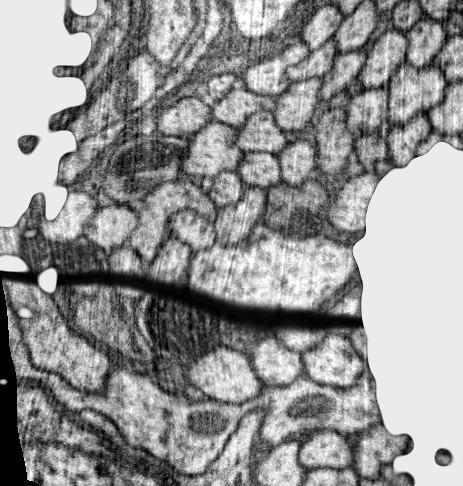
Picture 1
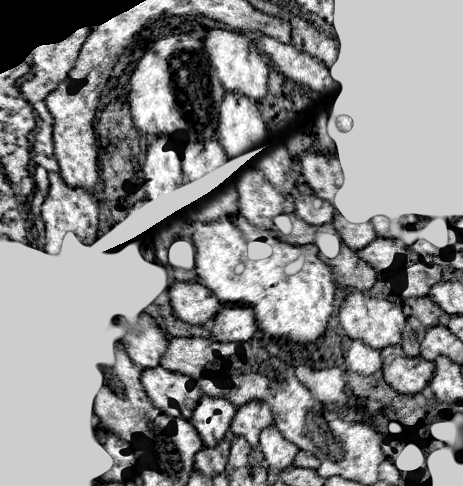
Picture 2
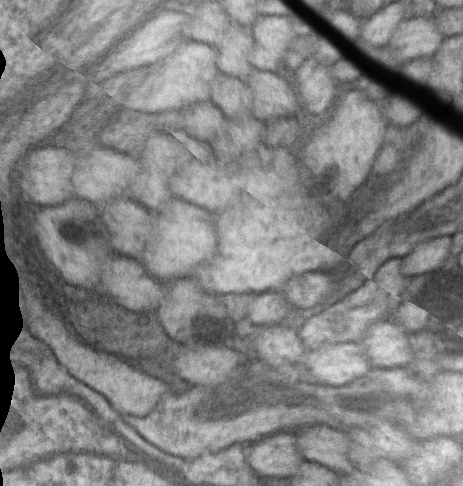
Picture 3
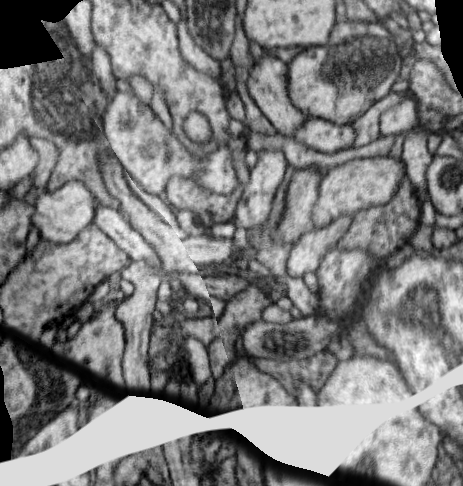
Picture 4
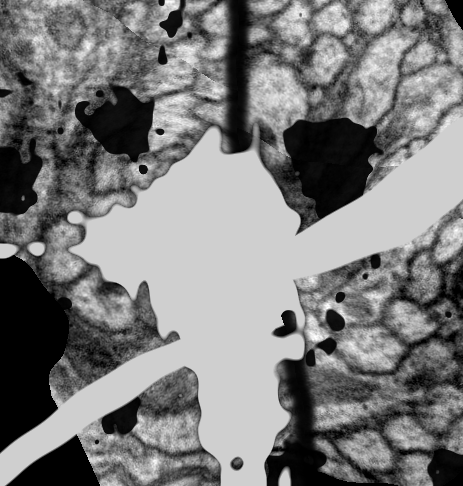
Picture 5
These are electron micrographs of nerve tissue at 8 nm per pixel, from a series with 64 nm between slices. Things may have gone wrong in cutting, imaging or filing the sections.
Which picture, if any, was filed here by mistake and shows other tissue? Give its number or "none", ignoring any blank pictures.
4

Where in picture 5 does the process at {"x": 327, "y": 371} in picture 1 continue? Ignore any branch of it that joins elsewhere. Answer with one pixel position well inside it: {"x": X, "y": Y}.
{"x": 369, "y": 349}

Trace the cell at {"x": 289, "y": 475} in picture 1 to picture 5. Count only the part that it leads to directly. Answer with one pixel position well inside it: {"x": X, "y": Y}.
{"x": 366, "y": 450}

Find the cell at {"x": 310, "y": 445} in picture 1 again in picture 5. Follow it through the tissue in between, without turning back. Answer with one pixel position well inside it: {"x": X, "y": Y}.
{"x": 404, "y": 433}

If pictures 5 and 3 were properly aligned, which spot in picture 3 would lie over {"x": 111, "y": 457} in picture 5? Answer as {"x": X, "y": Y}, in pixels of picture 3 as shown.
{"x": 21, "y": 360}

